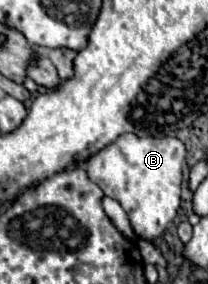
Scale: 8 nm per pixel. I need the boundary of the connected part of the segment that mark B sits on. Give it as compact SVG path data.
M124 133L104 147L104 151L98 151L88 159L86 171L104 195L116 199L124 207L134 233L148 243L158 243L180 207L184 157L184 143L176 137L156 139Z

